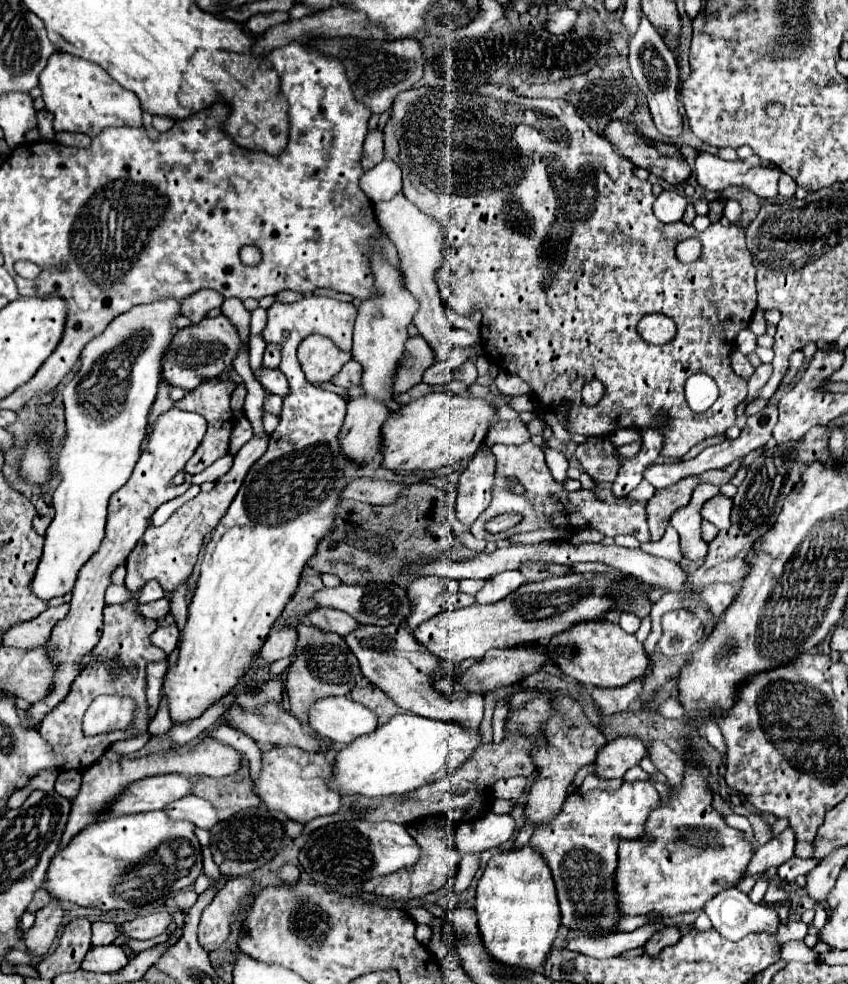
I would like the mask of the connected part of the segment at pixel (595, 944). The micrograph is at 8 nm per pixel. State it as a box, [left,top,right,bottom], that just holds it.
[568,925,664,959]

